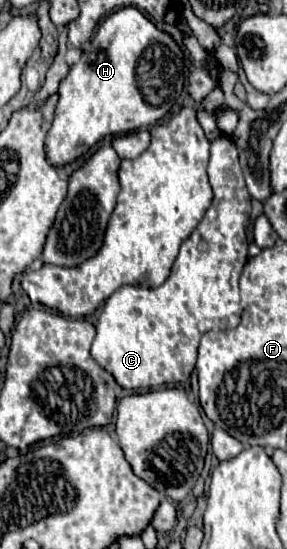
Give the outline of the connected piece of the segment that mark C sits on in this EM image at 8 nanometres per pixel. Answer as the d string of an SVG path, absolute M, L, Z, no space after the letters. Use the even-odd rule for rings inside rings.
M219 138L211 144L207 172L215 194L213 204L199 226L181 244L167 282L151 290L121 286L105 302L97 320L91 356L125 390L155 390L163 384L189 380L201 336L209 330L235 328L241 320L239 276L247 262L246 224L251 212L251 196L245 188L237 148L231 138Z

